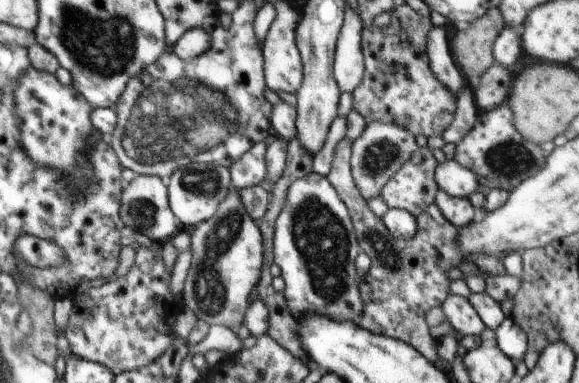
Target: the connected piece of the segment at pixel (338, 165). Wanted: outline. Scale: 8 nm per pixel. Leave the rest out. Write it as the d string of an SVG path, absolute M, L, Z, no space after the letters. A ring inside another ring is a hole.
M346 137L336 145L327 179L347 206L353 224L357 224L354 226L361 250L371 258L371 269L364 274L359 286L364 308L356 324L375 335L384 335L408 343L424 358L436 364L440 360L436 338L430 335L430 326L426 323L425 316L431 308L442 306L450 294L452 281L448 279L448 270L466 262L475 264L482 275L506 275L503 257L486 253L465 257L457 249L459 230L444 218L436 204L428 205L428 208L417 216L417 233L412 238L404 241L390 236L381 218L368 207L367 200L355 185L351 173L353 142Z

